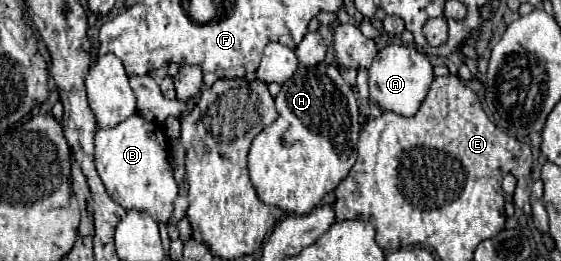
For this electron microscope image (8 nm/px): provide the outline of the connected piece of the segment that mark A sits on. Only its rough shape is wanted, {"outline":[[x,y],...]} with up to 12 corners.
{"outline":[[406,45],[378,51],[370,99],[414,115],[434,81],[428,57]]}

